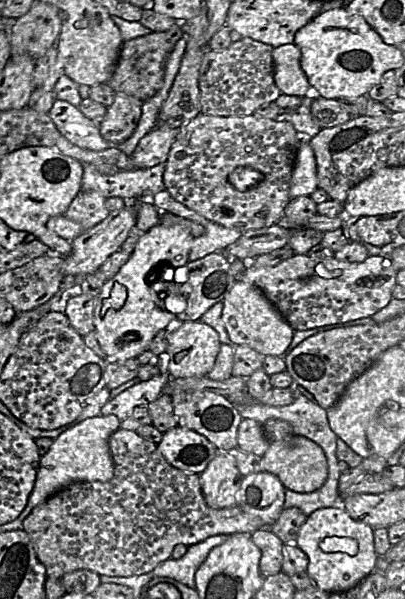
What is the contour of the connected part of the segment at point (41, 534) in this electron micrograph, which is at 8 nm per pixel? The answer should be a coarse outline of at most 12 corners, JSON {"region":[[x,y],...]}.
{"region":[[135,431],[23,522],[47,577],[142,575],[267,528]]}

